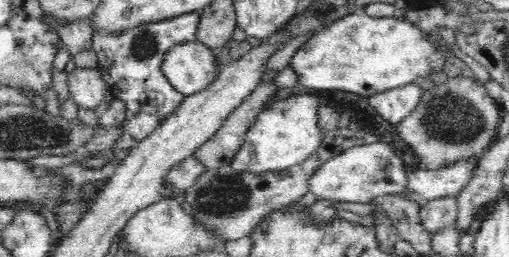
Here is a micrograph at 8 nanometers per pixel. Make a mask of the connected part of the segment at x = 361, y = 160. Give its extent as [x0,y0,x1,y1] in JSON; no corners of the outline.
[307,142,408,203]

